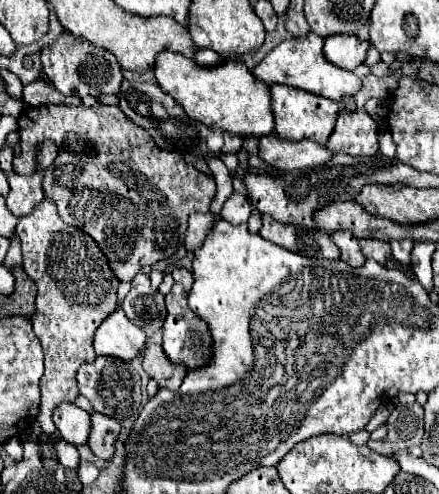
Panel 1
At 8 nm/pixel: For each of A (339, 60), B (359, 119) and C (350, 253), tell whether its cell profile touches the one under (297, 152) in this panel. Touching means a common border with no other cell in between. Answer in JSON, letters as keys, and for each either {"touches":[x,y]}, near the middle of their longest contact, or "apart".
{"A":"apart","B":{"touches":[329,149]},"C":"apart"}

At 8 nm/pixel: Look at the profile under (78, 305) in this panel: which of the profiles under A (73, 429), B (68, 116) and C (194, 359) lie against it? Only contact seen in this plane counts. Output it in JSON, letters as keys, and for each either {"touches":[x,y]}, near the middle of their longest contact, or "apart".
{"A":{"touches":[51,415]},"B":{"touches":[87,234]},"C":"apart"}

